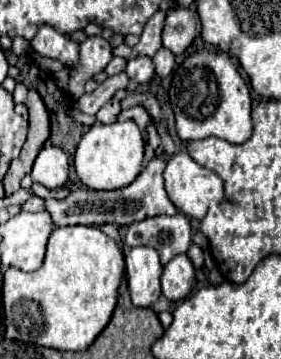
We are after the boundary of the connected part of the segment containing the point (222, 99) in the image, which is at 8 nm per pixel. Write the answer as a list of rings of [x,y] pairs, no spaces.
[[[205,48],[185,58],[173,72],[169,100],[181,140],[191,142],[217,136],[231,144],[243,144],[251,136],[251,94],[231,56],[225,52]]]

